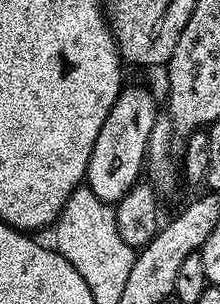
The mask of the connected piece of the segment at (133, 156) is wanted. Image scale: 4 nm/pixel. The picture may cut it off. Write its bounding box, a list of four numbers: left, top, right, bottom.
[84,85,158,202]

